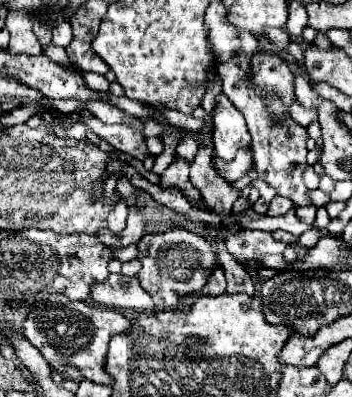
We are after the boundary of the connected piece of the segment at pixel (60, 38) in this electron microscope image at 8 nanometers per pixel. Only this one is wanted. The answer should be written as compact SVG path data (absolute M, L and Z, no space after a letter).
M63 22L63 24L59 24L59 26L53 28L53 40L51 40L51 42L53 42L55 46L67 48L69 42L71 42L71 38L73 38L73 34L71 34L69 22Z

